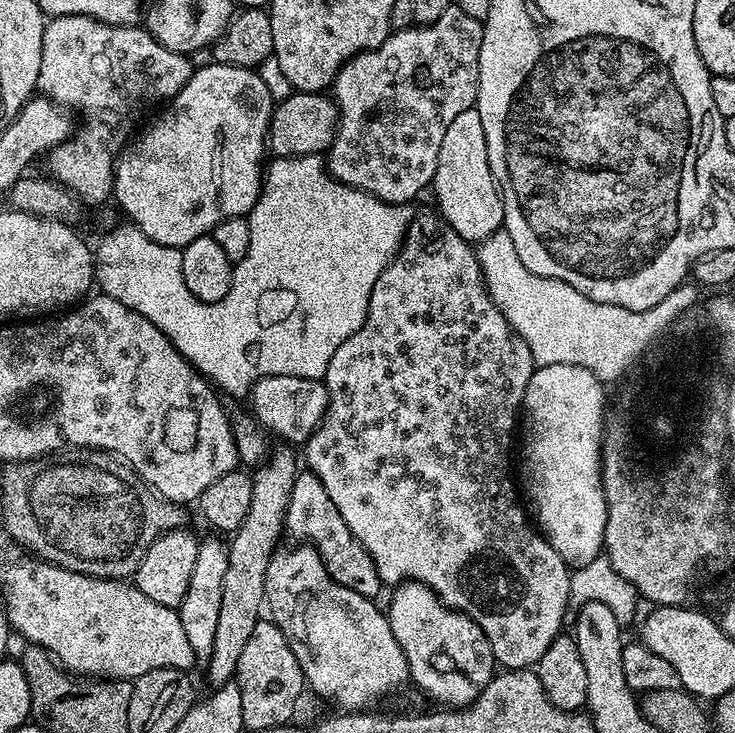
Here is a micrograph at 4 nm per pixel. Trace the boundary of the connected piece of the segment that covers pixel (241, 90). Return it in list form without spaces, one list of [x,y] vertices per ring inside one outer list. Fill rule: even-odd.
[[[208,62],[205,68],[197,67],[193,71],[192,77],[178,90],[178,94],[163,109],[164,117],[156,120],[144,133],[139,133],[140,140],[133,139],[120,153],[120,159],[116,161],[116,182],[114,185],[114,200],[120,203],[120,208],[125,212],[127,219],[146,234],[155,244],[166,246],[170,250],[182,250],[194,238],[206,236],[211,233],[218,222],[222,222],[226,216],[247,217],[253,206],[258,202],[260,189],[264,183],[264,173],[266,171],[266,141],[268,138],[268,127],[272,121],[272,110],[274,101],[270,90],[266,90],[266,82],[262,82],[259,71],[250,68],[239,68],[238,66],[226,66]]]

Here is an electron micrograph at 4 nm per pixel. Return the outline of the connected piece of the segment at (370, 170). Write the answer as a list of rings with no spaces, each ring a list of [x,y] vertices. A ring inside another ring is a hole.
[[[453,6],[448,8],[446,14],[442,14],[442,18],[438,18],[433,24],[422,24],[393,31],[385,38],[380,48],[372,48],[368,52],[359,52],[353,60],[346,61],[342,66],[342,70],[338,70],[336,80],[330,89],[330,95],[336,102],[338,119],[336,121],[336,137],[332,140],[332,146],[326,153],[326,171],[328,175],[334,177],[339,184],[369,192],[369,194],[377,196],[379,200],[387,204],[407,205],[412,202],[408,200],[414,199],[423,188],[425,191],[434,178],[434,170],[438,166],[438,146],[442,146],[442,137],[446,135],[446,129],[450,126],[450,122],[454,122],[454,118],[458,118],[458,114],[462,114],[462,110],[473,107],[476,103],[478,74],[480,73],[478,58],[482,50],[483,37],[483,23],[470,18],[470,14],[466,14]]]

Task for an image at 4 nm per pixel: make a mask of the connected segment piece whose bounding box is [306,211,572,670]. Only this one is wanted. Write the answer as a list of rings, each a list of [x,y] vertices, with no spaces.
[[[432,212],[413,215],[400,251],[393,256],[386,270],[382,270],[378,282],[374,282],[368,317],[358,331],[350,334],[350,338],[346,338],[346,342],[334,350],[334,358],[330,358],[330,366],[322,377],[328,391],[328,405],[320,426],[314,430],[306,445],[307,467],[319,478],[322,486],[326,486],[330,502],[334,502],[338,514],[342,514],[342,522],[350,526],[354,538],[358,538],[358,542],[370,554],[385,585],[403,584],[407,579],[424,584],[440,597],[446,607],[468,613],[474,622],[478,622],[478,626],[482,626],[482,634],[486,634],[490,642],[497,665],[508,670],[528,670],[539,662],[542,654],[546,654],[546,646],[561,635],[564,611],[570,608],[572,581],[569,565],[530,523],[525,505],[516,501],[518,484],[514,479],[514,437],[518,432],[518,413],[524,406],[526,386],[534,371],[532,355],[530,346],[526,346],[526,342],[506,322],[502,310],[498,310],[492,301],[473,245],[463,240],[444,221],[443,216]]]

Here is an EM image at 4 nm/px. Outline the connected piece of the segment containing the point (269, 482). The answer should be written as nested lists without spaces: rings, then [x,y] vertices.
[[[273,447],[263,464],[251,473],[254,495],[250,497],[250,511],[246,513],[246,522],[231,533],[226,574],[222,578],[222,606],[218,609],[218,627],[214,633],[214,650],[206,661],[208,680],[213,689],[233,683],[238,670],[238,658],[246,646],[254,626],[262,619],[265,607],[266,566],[270,566],[272,556],[281,547],[280,535],[285,535],[284,519],[290,506],[290,490],[294,482],[298,465],[291,447]]]

